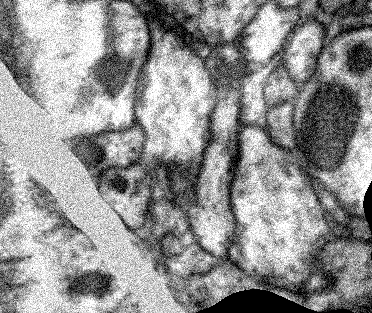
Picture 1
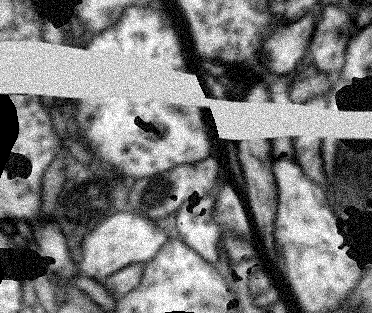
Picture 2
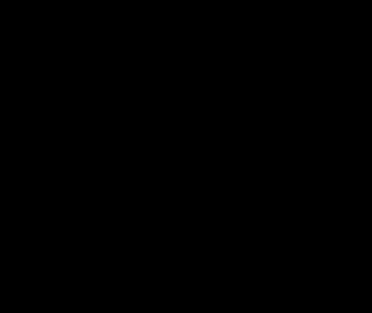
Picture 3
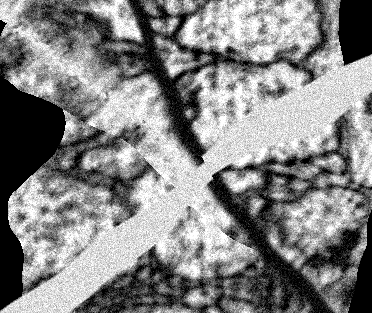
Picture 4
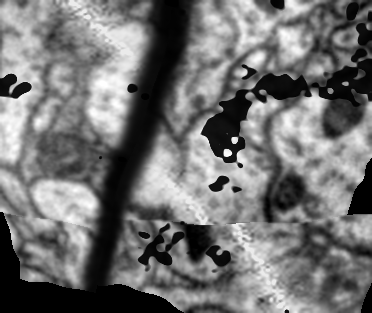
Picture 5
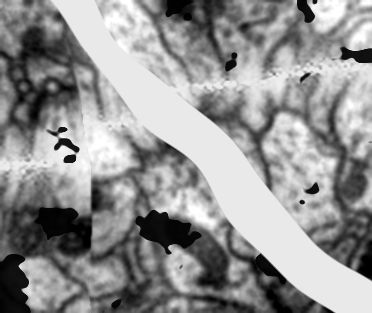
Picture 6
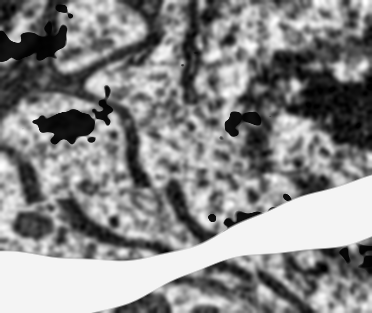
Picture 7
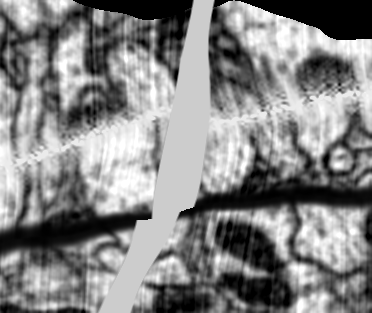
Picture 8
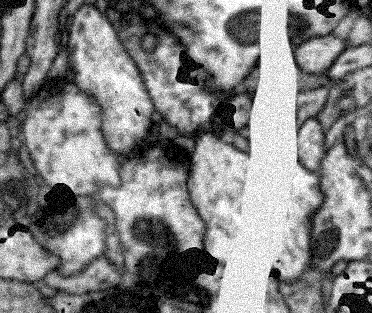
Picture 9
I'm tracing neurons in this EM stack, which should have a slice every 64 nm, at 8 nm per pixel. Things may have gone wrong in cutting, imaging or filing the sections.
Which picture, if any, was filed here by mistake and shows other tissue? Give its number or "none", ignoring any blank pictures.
7

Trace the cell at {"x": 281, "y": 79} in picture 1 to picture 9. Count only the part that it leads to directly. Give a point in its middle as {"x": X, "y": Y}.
{"x": 308, "y": 105}

